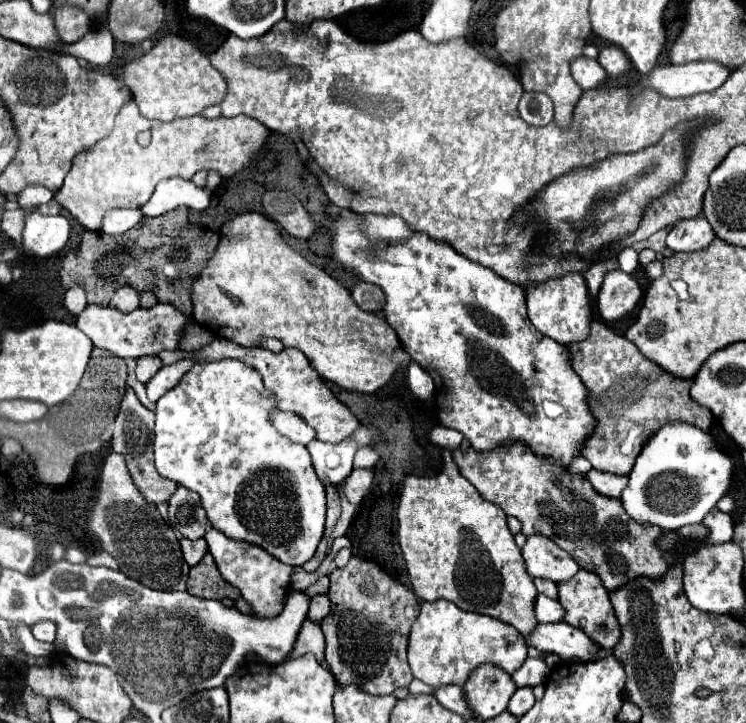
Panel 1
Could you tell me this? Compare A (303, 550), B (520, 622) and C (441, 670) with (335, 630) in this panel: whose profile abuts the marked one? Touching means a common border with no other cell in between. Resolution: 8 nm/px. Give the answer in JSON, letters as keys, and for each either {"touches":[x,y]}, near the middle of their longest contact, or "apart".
{"A":"apart","B":{"touches":[415,593]},"C":{"touches":[408,642]}}

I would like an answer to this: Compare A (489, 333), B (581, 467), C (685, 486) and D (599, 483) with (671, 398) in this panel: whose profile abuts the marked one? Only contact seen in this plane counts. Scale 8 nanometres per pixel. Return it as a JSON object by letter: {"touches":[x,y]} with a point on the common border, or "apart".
{"A":{"touches":[586,397]},"B":{"touches":[587,460]},"C":{"touches":[659,428]},"D":{"touches":[609,472]}}

